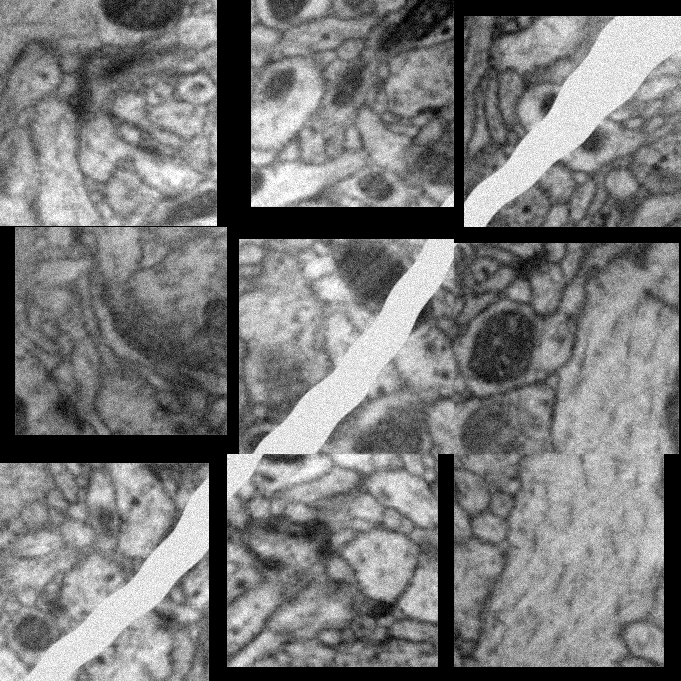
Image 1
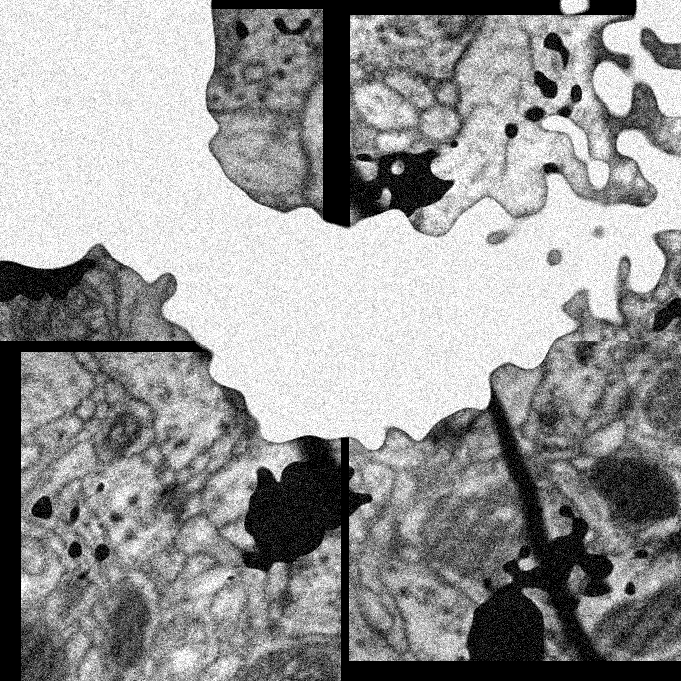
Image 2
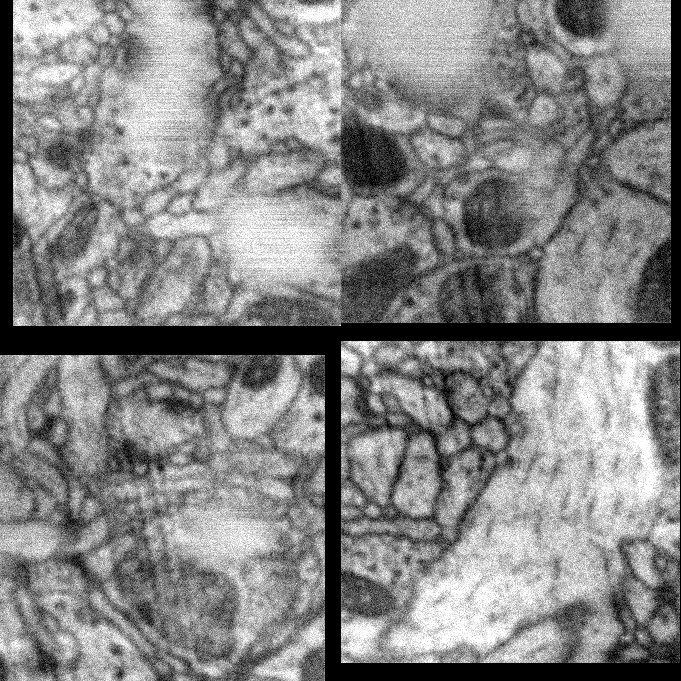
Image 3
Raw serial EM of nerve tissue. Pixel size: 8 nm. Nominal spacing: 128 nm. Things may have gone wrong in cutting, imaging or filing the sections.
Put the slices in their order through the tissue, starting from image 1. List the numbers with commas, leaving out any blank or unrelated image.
1, 3, 2

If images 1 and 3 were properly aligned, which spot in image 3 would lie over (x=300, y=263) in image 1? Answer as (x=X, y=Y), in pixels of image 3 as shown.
(x=297, y=517)

